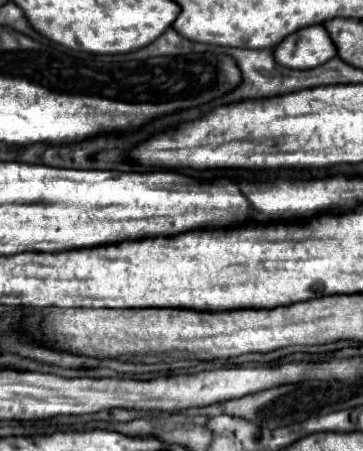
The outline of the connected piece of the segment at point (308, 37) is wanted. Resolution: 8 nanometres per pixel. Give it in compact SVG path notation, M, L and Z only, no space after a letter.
M322 24L298 30L296 34L284 38L280 46L276 46L276 62L296 70L316 68L334 56L336 46Z

